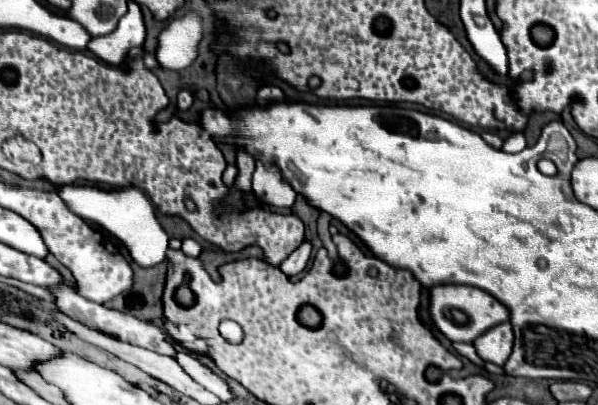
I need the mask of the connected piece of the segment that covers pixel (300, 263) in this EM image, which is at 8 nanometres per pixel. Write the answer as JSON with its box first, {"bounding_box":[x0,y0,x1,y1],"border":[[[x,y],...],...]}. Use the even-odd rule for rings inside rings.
{"bounding_box":[281,242,311,276],"border":[[[303,242],[303,244],[281,264],[281,270],[283,270],[287,276],[299,274],[299,272],[305,268],[305,264],[307,264],[309,254],[311,254],[311,244],[309,244],[309,242]]]}

